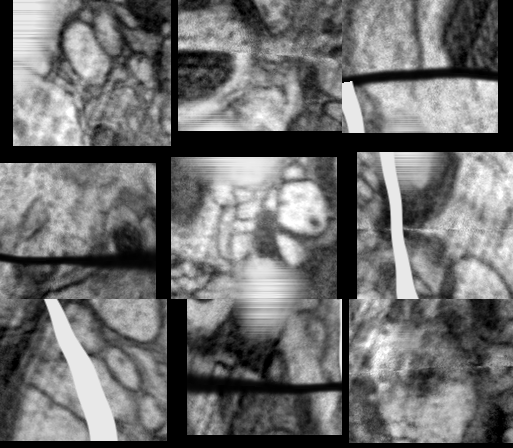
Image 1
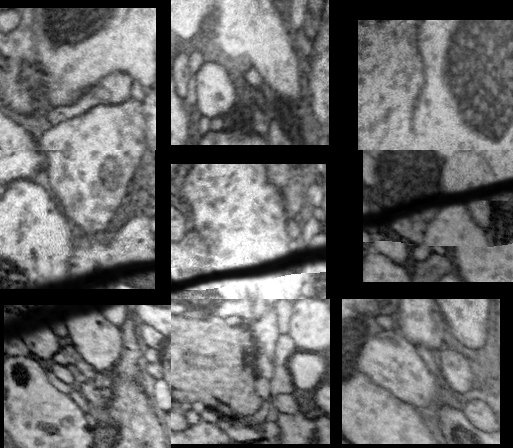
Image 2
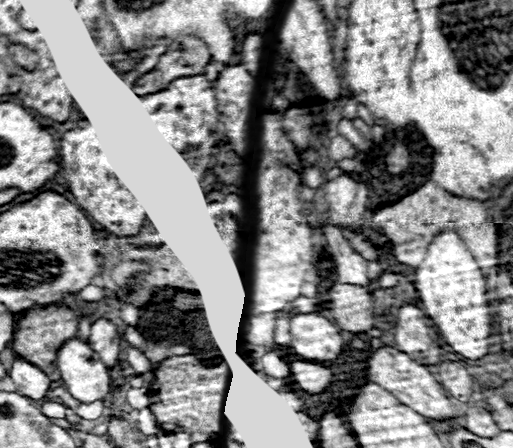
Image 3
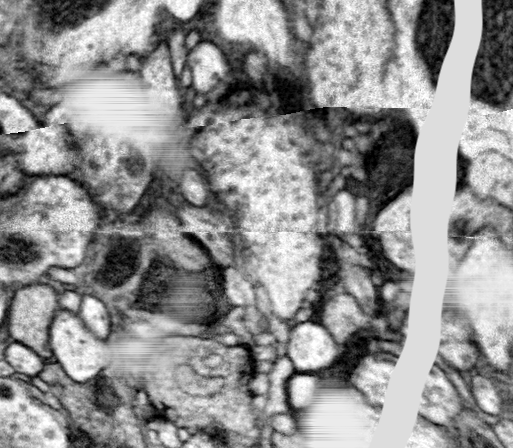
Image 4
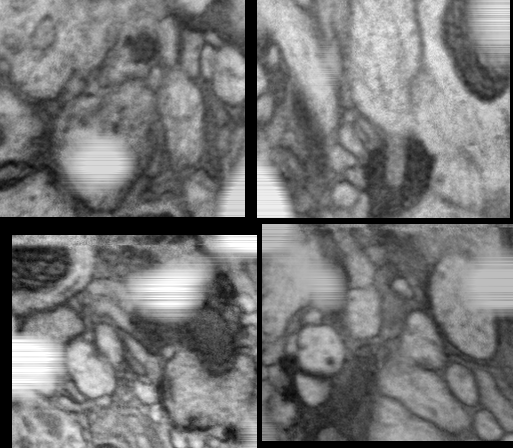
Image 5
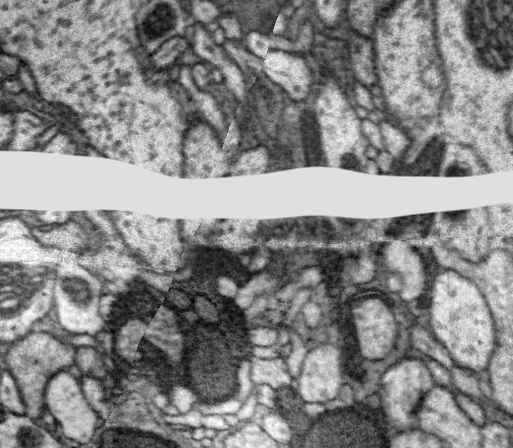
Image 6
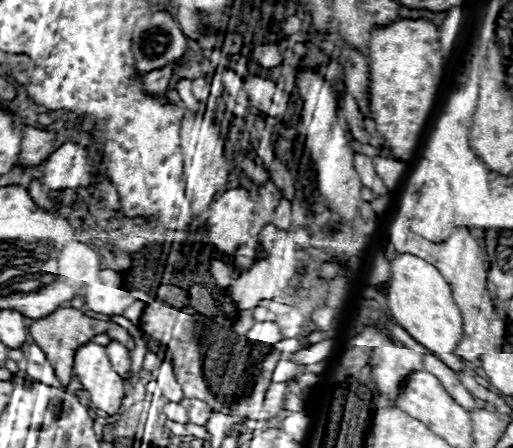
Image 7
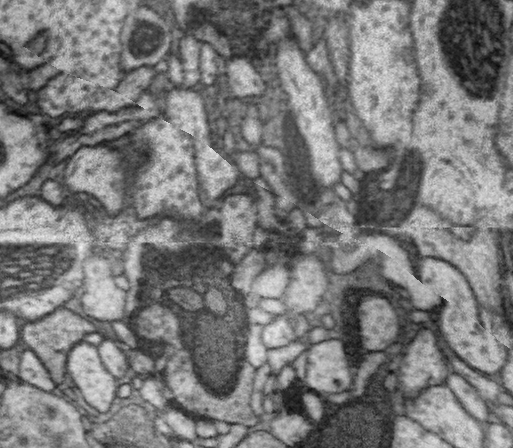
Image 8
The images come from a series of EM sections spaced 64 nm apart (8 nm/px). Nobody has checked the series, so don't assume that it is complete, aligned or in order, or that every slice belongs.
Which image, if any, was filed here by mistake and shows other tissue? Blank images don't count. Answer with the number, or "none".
none

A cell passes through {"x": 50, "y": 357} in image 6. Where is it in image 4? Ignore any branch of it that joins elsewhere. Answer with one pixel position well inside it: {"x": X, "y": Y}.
{"x": 33, "y": 309}

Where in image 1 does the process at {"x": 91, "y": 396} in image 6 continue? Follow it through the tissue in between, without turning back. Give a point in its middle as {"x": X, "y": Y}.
{"x": 108, "y": 32}

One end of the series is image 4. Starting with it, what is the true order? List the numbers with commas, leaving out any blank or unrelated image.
4, 2, 3, 5, 1, 8, 7, 6

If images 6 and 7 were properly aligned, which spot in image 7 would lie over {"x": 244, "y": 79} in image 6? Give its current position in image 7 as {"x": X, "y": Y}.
{"x": 246, "y": 91}

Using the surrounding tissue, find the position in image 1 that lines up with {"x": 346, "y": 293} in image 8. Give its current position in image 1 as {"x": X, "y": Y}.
{"x": 492, "y": 418}

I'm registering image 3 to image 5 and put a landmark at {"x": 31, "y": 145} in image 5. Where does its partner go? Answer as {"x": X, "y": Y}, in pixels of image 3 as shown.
{"x": 36, "y": 170}

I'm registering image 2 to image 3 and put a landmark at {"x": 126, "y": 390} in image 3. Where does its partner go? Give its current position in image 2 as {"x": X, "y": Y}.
{"x": 138, "y": 359}

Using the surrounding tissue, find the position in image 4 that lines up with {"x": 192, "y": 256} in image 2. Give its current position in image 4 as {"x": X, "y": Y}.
{"x": 221, "y": 221}

